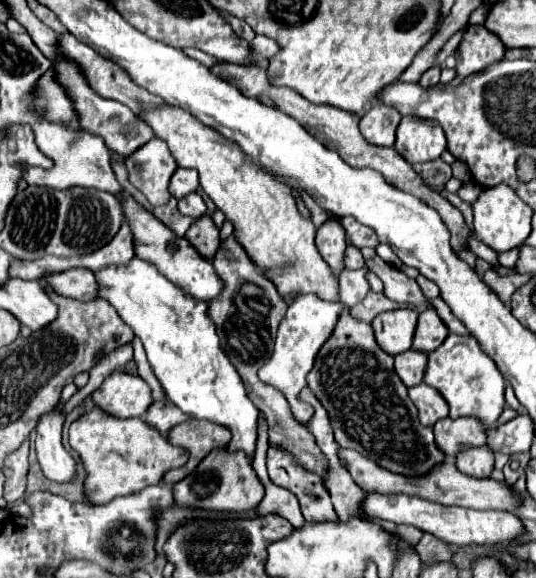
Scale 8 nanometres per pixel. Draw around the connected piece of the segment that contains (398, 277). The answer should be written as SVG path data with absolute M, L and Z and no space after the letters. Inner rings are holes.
M374 257L368 261L368 269L374 271L382 283L384 283L384 295L396 303L410 303L410 305L430 305L428 299L424 299L424 293L420 293L420 285L416 285L414 279L404 275L400 269L384 263L380 257Z

